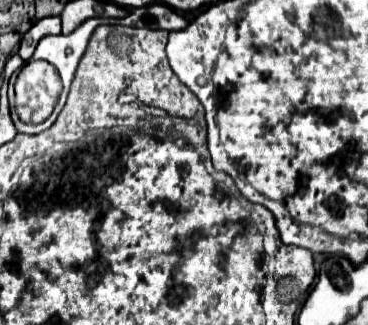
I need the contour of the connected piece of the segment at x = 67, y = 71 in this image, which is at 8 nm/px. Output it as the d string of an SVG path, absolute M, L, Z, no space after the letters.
M91 18L91 20L85 20L77 30L73 30L71 34L59 34L59 36L47 36L39 42L33 58L35 60L45 60L49 64L53 64L63 80L63 86L65 86L65 92L63 92L63 98L65 100L65 94L67 94L67 88L71 84L71 78L77 70L77 64L87 48L87 42L93 34L93 30L99 26L99 24L111 24L109 18Z

